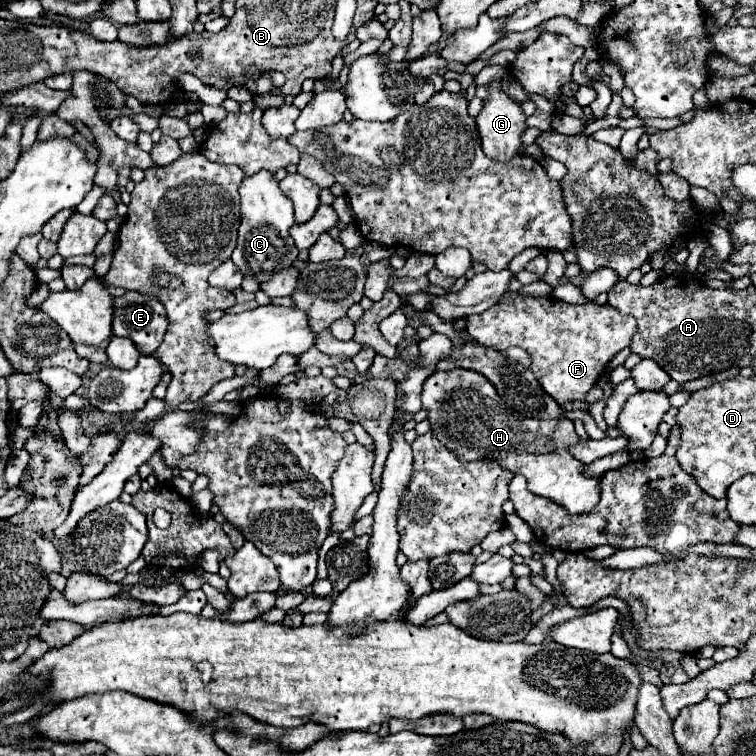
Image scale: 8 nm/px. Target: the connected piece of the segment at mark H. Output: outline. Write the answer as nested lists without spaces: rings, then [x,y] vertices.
[[[452,370],[448,374],[432,374],[422,388],[422,408],[428,412],[430,432],[438,438],[450,452],[454,452],[462,462],[474,460],[496,460],[502,468],[510,470],[512,474],[522,474],[528,482],[528,490],[536,496],[546,496],[558,504],[562,504],[570,514],[590,512],[600,500],[600,480],[586,478],[582,474],[582,464],[576,460],[568,448],[580,442],[578,434],[574,432],[572,420],[558,418],[558,420],[530,420],[522,418],[516,412],[506,410],[504,400],[492,388],[492,384],[478,372],[470,370]]]

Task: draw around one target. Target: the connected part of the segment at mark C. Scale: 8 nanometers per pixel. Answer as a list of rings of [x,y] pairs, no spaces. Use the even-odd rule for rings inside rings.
[[[260,170],[242,180],[240,208],[242,222],[238,228],[238,246],[232,252],[232,260],[240,268],[240,272],[244,276],[256,276],[258,282],[264,282],[270,278],[272,272],[280,272],[282,268],[292,266],[298,256],[298,248],[288,234],[290,226],[294,224],[292,200],[284,196],[272,172]]]

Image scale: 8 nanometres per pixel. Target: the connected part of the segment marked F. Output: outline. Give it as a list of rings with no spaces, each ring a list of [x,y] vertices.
[[[508,290],[496,306],[470,316],[466,330],[476,342],[496,350],[506,350],[508,346],[524,348],[532,356],[536,380],[548,396],[564,404],[584,400],[586,392],[598,382],[614,354],[630,346],[636,332],[636,320],[610,304],[598,306],[590,300],[568,304],[552,296],[524,296]]]

